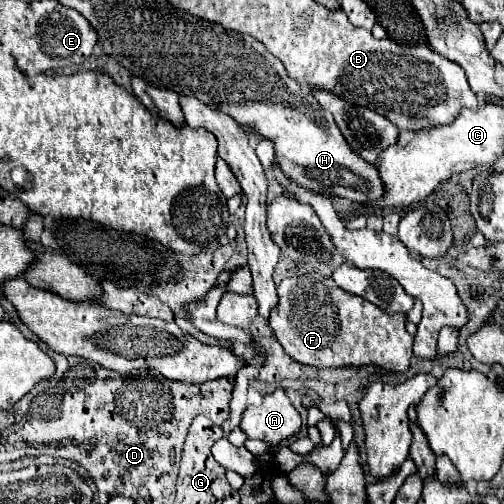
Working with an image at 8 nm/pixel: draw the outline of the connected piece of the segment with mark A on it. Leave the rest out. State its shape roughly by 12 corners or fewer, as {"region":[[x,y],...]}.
{"region":[[282,389],[248,405],[248,439],[286,443],[302,419]]}

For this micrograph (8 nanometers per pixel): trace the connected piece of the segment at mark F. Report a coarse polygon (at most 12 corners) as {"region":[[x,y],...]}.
{"region":[[304,281],[304,305],[268,321],[292,359],[314,367],[406,371],[406,315]]}

